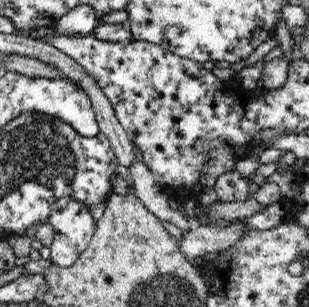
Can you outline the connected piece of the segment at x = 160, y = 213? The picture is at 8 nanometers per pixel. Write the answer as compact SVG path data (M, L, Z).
M134 141L132 147L135 163L130 171L134 181L135 196L150 213L153 213L161 221L170 221L178 227L178 230L188 230L193 223L185 219L180 211L172 212L168 203L169 195L163 190L161 184L155 181L154 175L144 164L142 152L134 144Z

